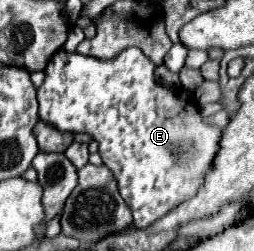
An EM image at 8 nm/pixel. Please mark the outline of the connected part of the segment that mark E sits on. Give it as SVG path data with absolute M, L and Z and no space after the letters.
M126 48L112 60L98 60L92 56L60 50L50 58L44 70L46 78L36 90L38 118L42 122L60 132L90 134L92 140L98 142L98 154L114 174L120 196L132 210L136 228L150 226L178 204L198 194L204 174L212 168L214 156L218 154L218 142L222 138L222 128L206 124L192 98L190 112L186 112L188 98L182 96L178 88L170 90L162 82L156 82L154 68L156 66L150 62L150 58L146 58L138 48Z

